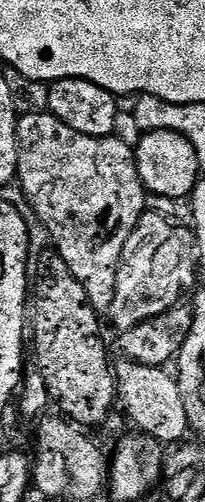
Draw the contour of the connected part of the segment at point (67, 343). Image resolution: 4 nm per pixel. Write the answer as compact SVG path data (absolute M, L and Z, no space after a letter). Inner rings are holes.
M56 251L49 252L50 253L42 253L39 257L37 254L28 266L28 333L31 338L34 336L34 357L38 360L38 362L36 362L36 368L38 372L42 374L44 383L48 387L51 402L56 406L56 409L58 405L59 410L57 409L57 412L61 414L65 420L79 427L98 425L109 415L110 408L116 405L116 377L112 372L112 365L106 362L106 345L101 341L102 325L98 322L100 313L99 310L90 306L90 300L88 299L87 293L84 292L84 287L68 271L68 263L64 263L64 259Z

